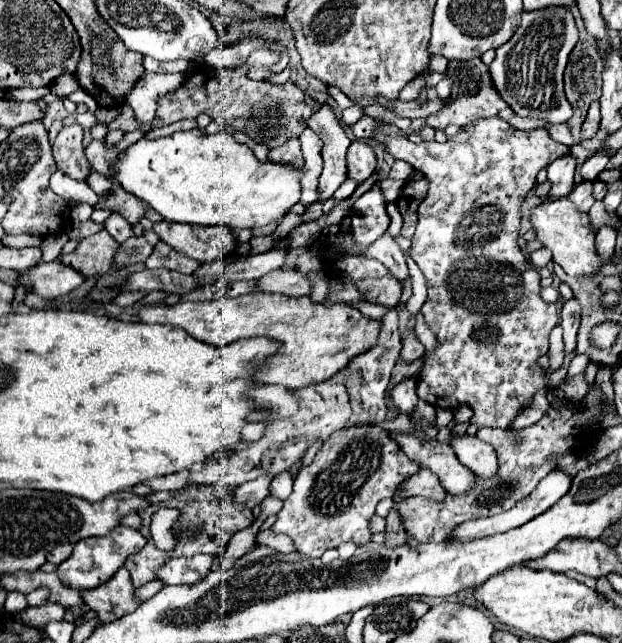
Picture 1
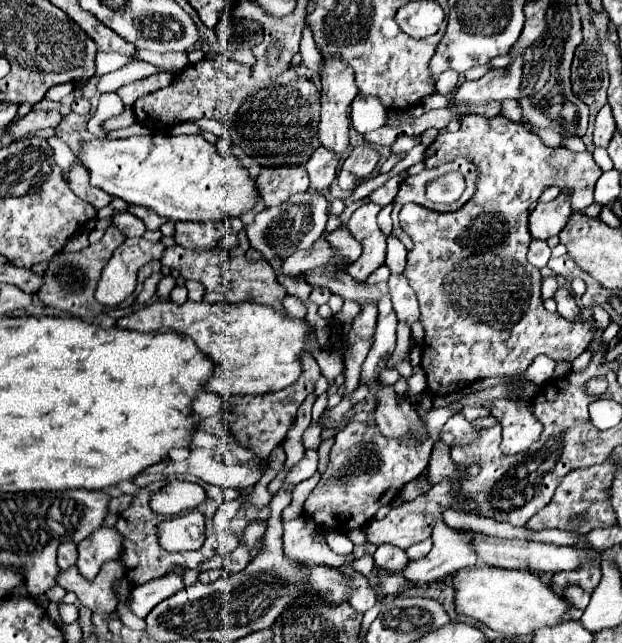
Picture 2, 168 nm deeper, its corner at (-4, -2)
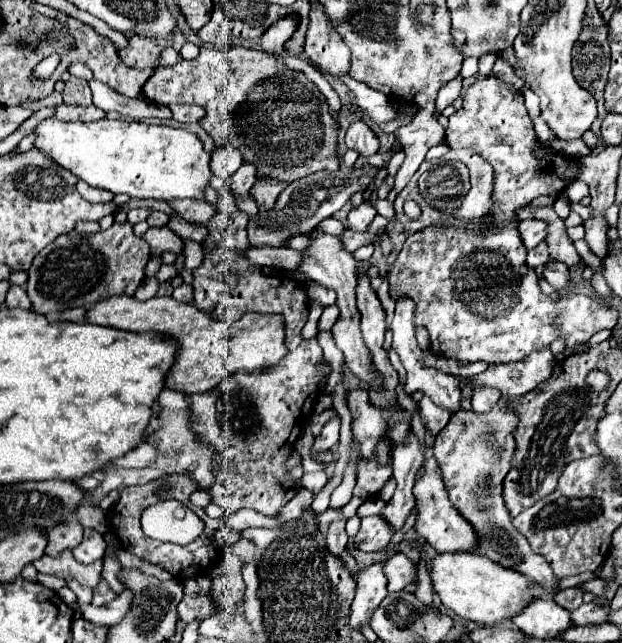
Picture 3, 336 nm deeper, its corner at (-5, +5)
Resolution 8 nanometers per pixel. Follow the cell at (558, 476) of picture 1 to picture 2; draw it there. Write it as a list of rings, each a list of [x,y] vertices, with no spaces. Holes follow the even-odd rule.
[[[444,522],[436,524],[432,532],[432,542],[434,548],[428,556],[420,560],[410,560],[402,570],[406,582],[414,586],[424,586],[478,562],[470,544],[472,538],[468,538],[468,534],[464,536],[462,530],[448,528]]]

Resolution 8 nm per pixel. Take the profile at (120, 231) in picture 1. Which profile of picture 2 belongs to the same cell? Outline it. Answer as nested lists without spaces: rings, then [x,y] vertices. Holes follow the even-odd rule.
[[[126,212],[126,214],[114,214],[114,224],[116,228],[120,228],[128,238],[136,238],[142,236],[146,232],[146,226],[140,218],[136,218],[134,214]]]

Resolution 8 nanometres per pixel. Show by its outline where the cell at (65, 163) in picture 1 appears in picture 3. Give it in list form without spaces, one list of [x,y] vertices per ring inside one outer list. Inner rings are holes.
[[[77,181],[77,191],[81,193],[81,197],[85,197],[89,203],[107,203],[111,201],[115,195],[105,191],[105,189],[95,189],[91,185],[87,185],[85,181]]]

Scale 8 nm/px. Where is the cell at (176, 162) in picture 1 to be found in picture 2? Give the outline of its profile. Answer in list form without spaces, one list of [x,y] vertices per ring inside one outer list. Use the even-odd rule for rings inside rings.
[[[130,136],[120,140],[86,140],[80,142],[78,162],[88,170],[90,184],[102,188],[130,206],[152,208],[170,220],[222,220],[226,214],[240,216],[258,200],[254,178],[238,164],[236,158],[224,158],[216,146],[198,136]]]

